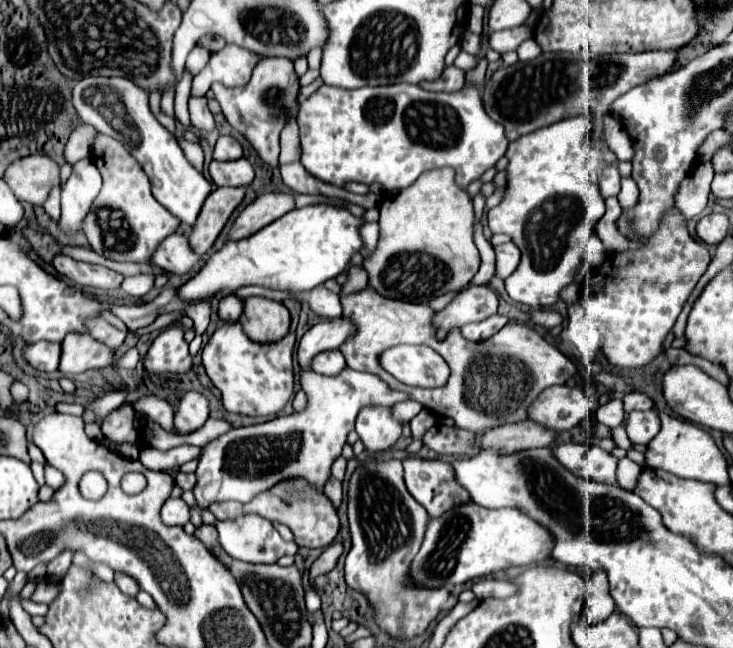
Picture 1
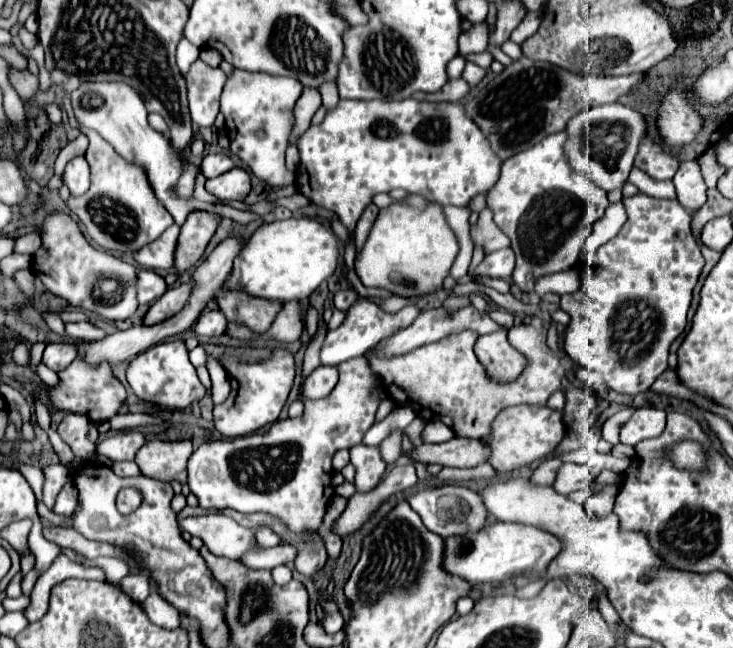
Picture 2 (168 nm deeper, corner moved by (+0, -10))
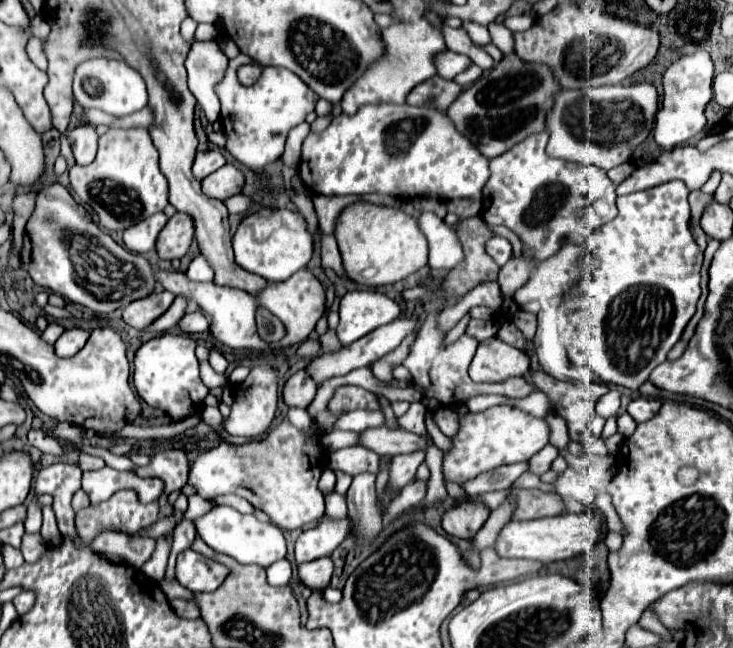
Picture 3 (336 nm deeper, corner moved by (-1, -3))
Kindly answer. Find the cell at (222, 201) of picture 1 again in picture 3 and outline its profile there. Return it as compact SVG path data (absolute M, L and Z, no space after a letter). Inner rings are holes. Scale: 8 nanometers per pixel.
M175 213L165 229L161 229L161 237L157 237L157 255L161 259L173 261L181 259L193 241L193 221L185 213Z

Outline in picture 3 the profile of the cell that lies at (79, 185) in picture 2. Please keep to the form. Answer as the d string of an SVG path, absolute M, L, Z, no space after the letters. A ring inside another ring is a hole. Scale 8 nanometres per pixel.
M83 123L83 125L75 127L71 133L67 133L67 137L73 147L73 155L75 155L77 165L89 165L95 159L97 141L99 141L95 125Z

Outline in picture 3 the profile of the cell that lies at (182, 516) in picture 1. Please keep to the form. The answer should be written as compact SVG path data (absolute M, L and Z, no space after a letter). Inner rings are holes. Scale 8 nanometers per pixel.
M225 505L213 507L205 517L197 519L195 525L197 525L197 533L203 537L203 541L209 547L237 559L239 563L253 563L253 565L261 565L263 569L267 569L275 561L283 559L287 553L283 531L277 529L277 525L261 523L253 515L243 515Z

